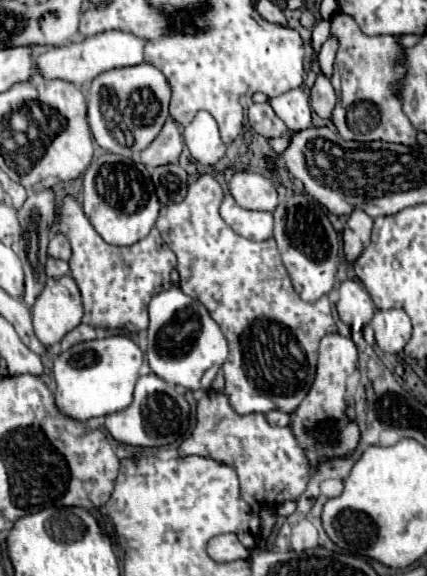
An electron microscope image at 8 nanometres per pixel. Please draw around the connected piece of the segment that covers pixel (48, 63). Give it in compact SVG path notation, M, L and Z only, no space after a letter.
M113 29L113 31L103 31L93 37L83 37L75 43L67 43L67 45L45 51L37 57L37 67L45 79L63 79L75 85L83 85L83 83L91 83L97 75L109 69L143 63L143 47L145 47L145 39L127 31Z

